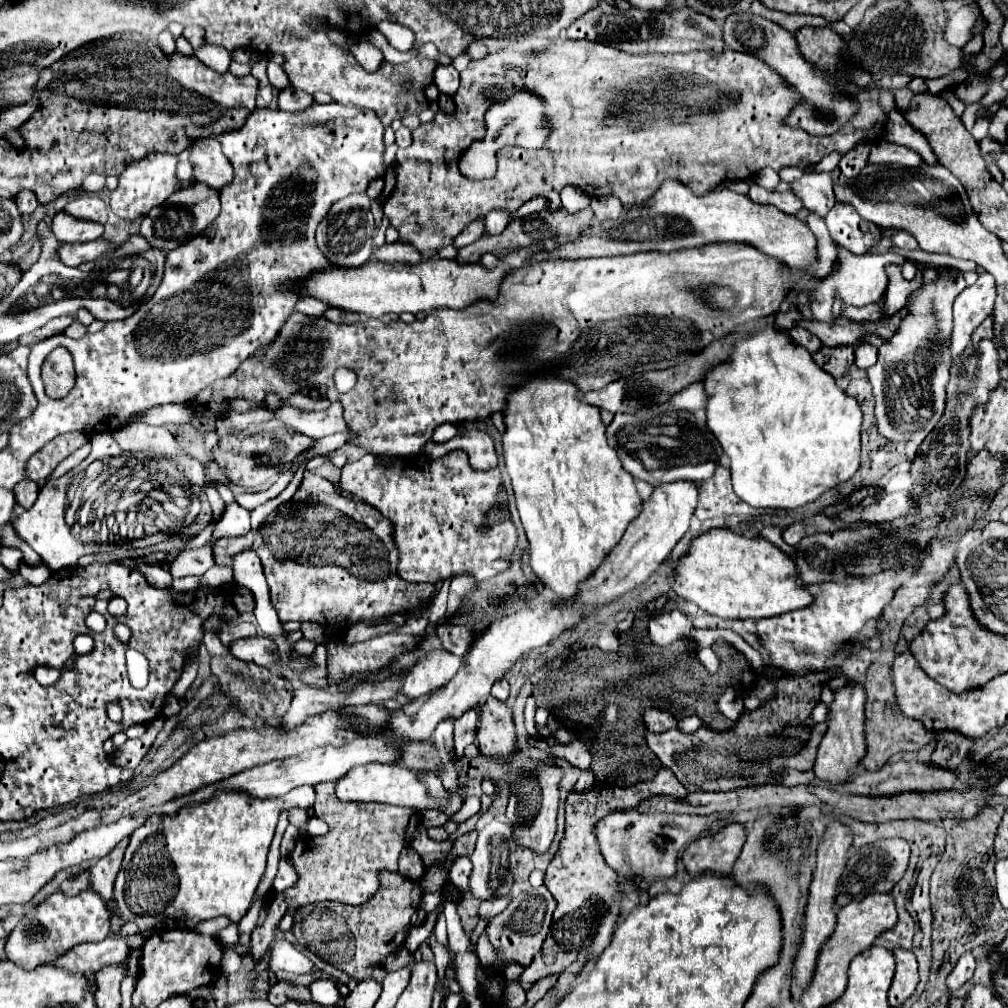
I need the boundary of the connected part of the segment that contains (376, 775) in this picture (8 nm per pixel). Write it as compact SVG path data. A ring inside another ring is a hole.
M369 763L353 767L345 777L341 777L335 785L335 795L339 801L375 801L387 803L397 807L411 807L411 809L431 809L433 801L427 795L425 785L417 779L417 775L405 767L391 765L391 763Z

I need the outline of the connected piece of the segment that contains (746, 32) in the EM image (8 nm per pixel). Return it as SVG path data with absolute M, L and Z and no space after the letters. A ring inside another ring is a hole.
M735 13L725 19L723 37L729 49L739 53L753 53L757 59L765 61L773 71L777 71L783 77L783 81L787 81L787 85L801 95L795 109L791 109L791 115L785 117L785 123L789 127L799 127L809 135L833 135L855 117L859 109L857 101L841 97L841 93L835 87L831 89L829 81L823 75L813 71L813 65L807 63L805 57L801 57L797 39L791 31L753 13Z

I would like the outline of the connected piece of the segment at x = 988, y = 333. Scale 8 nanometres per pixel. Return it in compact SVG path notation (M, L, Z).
M992 316L987 317L987 319L975 329L975 333L973 333L973 343L977 343L979 339L993 338L993 325L994 321Z

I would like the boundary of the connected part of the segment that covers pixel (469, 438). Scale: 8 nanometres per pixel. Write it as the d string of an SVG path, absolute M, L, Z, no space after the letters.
M465 429L463 433L455 435L453 439L449 439L447 443L441 443L441 445L429 441L423 451L429 457L443 457L445 453L449 453L453 449L465 451L469 455L469 465L477 471L489 471L489 469L497 467L497 455L495 455L493 441L485 431L479 431L479 429Z

